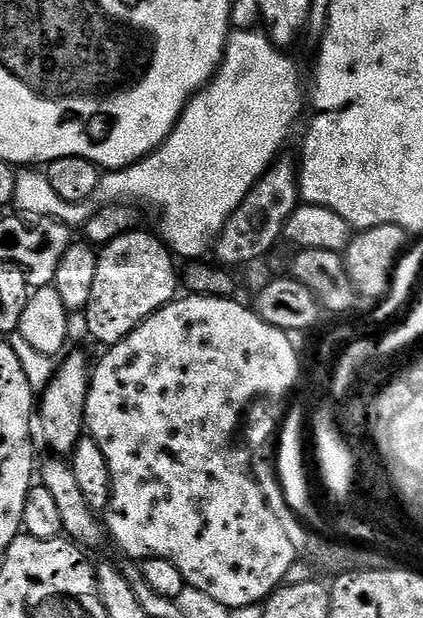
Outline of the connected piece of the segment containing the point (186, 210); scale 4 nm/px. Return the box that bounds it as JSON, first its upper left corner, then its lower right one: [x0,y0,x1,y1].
[95,31,300,257]

